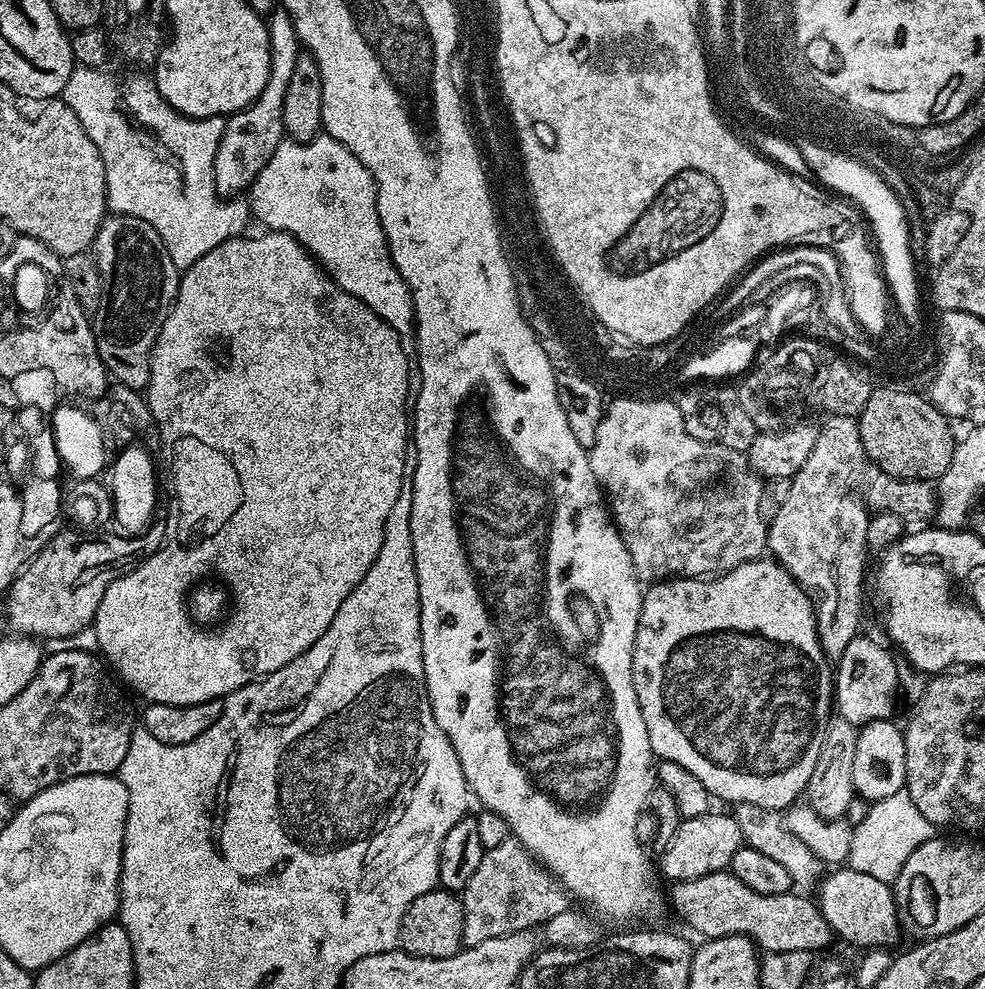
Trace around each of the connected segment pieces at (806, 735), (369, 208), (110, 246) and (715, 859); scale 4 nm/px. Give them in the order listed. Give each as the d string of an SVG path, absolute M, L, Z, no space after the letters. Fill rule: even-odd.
M771 558L751 560L711 578L668 578L653 583L649 588L652 589L643 593L644 601L640 607L632 647L632 681L653 753L660 760L686 766L686 770L690 770L690 774L694 774L694 778L698 778L698 782L702 782L702 786L706 786L708 793L717 801L729 800L732 806L752 803L754 806L775 810L795 805L805 795L814 766L817 765L823 736L834 712L834 672L829 660L824 657L811 596L781 564Z
M321 134L314 140L297 142L285 139L274 150L270 162L262 166L256 181L250 189L250 208L265 225L265 229L274 232L288 232L299 244L309 249L320 261L325 272L335 280L338 287L352 296L357 296L374 314L382 317L402 338L408 338L414 332L414 309L409 303L408 284L394 266L388 249L388 239L382 230L382 222L376 205L376 183L346 146L333 136Z
M105 215L91 251L104 280L108 308L108 312L100 310L90 320L98 354L113 381L120 380L116 382L125 388L147 389L152 348L176 300L181 269L170 258L154 226L133 216Z
M710 810L698 818L681 819L678 830L674 830L674 834L663 845L664 853L660 860L658 856L658 870L663 877L665 875L671 882L679 882L731 869L734 854L738 854L738 850L745 847L746 843L734 816L716 811Z

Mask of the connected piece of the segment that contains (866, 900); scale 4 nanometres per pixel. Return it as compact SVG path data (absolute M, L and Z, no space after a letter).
M837 867L820 880L818 903L820 912L833 933L839 939L841 936L846 943L860 948L859 950L887 949L888 944L894 943L902 936L900 914L896 910L896 898L890 884L868 874L859 873L852 867Z

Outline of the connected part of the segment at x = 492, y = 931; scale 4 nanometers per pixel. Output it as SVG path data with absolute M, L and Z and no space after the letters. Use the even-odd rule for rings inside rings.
M510 838L499 846L484 849L478 870L474 870L470 882L466 882L462 903L462 938L467 947L473 948L478 946L478 942L486 942L486 938L502 938L506 934L539 929L556 914L562 914L570 908L570 897L559 880L535 856L528 853L519 840Z

